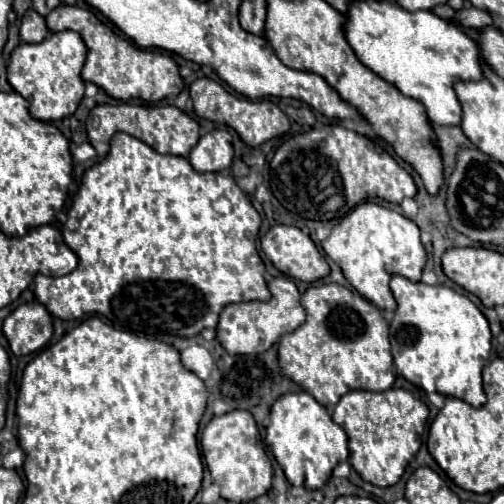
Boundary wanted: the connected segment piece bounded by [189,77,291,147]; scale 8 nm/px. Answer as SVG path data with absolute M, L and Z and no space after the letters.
M207 77L193 81L189 87L189 95L193 99L193 109L195 109L197 117L217 121L217 123L225 123L225 125L233 127L239 133L239 137L251 147L257 147L257 145L261 145L273 137L279 137L279 135L287 133L291 127L287 115L275 103L239 99L239 97L231 95L229 91L225 91L219 83L215 83L213 79L207 79Z

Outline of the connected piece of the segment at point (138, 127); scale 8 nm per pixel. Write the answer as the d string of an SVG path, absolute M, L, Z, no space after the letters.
M131 103L97 105L89 111L89 117L85 121L85 129L89 135L89 143L95 147L99 157L107 155L109 139L117 131L137 137L139 141L153 147L157 153L169 153L169 155L179 155L179 157L187 157L199 139L197 121L191 119L181 109L171 107L171 105L131 105Z

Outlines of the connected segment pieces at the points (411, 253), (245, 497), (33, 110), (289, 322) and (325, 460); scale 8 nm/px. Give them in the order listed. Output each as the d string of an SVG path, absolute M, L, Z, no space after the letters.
M361 203L357 205L347 217L343 217L329 233L329 237L325 241L321 241L323 251L341 267L345 279L351 283L351 287L355 287L367 301L371 301L373 305L377 305L379 309L387 309L387 311L395 311L397 303L393 299L393 293L389 289L389 279L393 275L403 275L409 281L419 281L421 279L421 271L425 267L427 261L427 251L419 239L419 227L403 217L397 211L391 211L383 205L377 203Z
M235 409L225 415L215 415L201 435L203 459L213 481L221 487L221 497L235 503L253 501L271 489L273 467L259 441L259 431L253 415L245 409Z
M75 31L49 33L41 43L21 43L9 57L7 79L11 87L29 101L29 113L39 121L57 121L75 113L85 93L81 69L87 57L87 47Z
M275 277L269 283L269 291L271 291L271 299L267 303L263 301L247 301L247 303L231 303L227 305L221 313L219 313L219 323L217 323L217 341L221 343L221 347L229 353L229 355L257 355L267 351L271 345L275 345L279 341L281 335L295 331L299 325L305 323L305 309L299 303L299 291L295 287L295 283L287 277Z
M305 391L287 393L275 401L271 407L271 425L267 427L265 443L285 471L287 481L295 487L305 485L305 489L321 489L331 477L333 467L349 457L345 431L333 423L325 407Z

